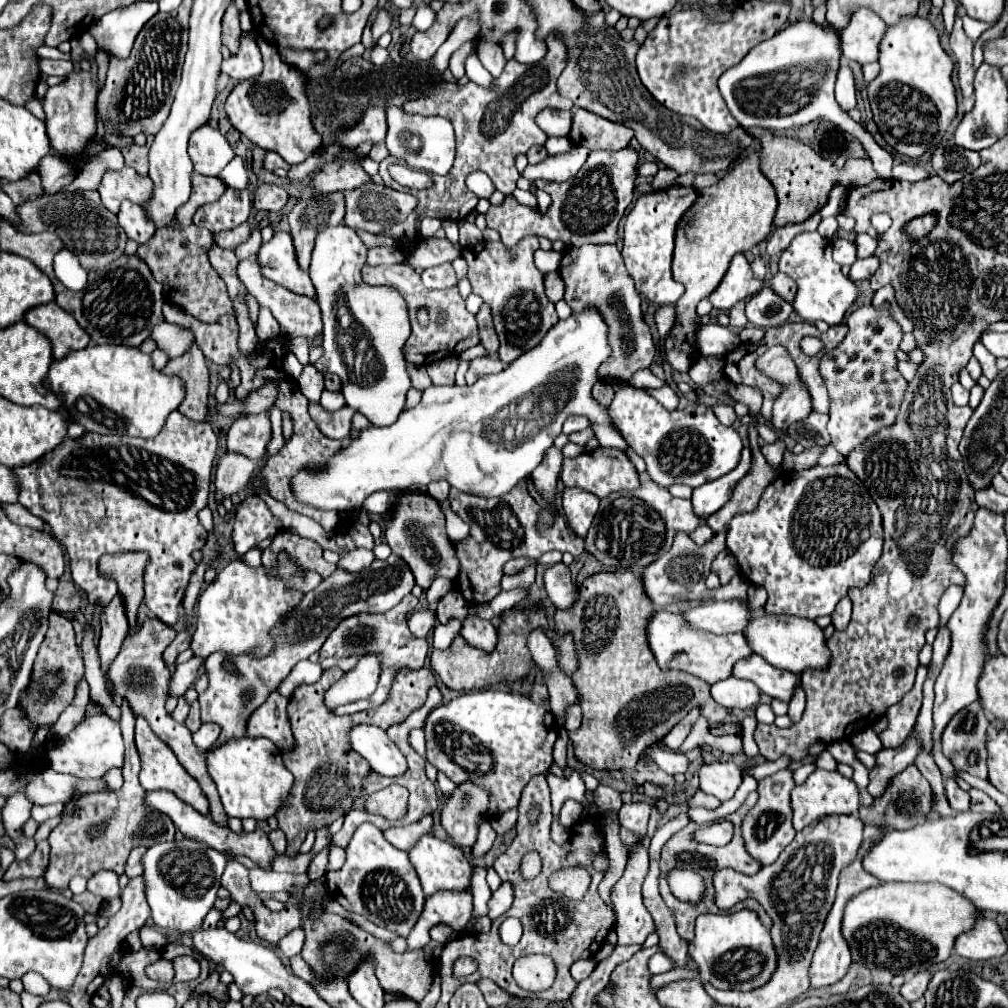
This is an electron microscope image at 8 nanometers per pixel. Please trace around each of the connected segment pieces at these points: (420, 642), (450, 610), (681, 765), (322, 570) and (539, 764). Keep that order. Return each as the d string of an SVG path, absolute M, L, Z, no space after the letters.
M407 595L397 607L393 607L387 613L361 613L357 617L349 617L343 619L335 631L327 637L327 641L323 643L323 649L319 651L321 659L327 657L349 657L349 655L367 655L367 653L379 653L381 655L381 677L379 677L379 685L375 689L375 693L367 699L355 701L355 703L347 703L341 707L335 707L333 713L335 715L351 715L351 713L359 713L359 711L367 711L373 707L379 707L387 701L389 691L391 691L391 683L395 679L395 673L399 673L399 669L421 669L425 665L425 657L427 657L427 641L425 639L415 639L407 627L407 617L417 609L419 599L415 595Z
M455 587L447 591L447 595L439 601L436 609L437 619L441 624L446 624L452 619L463 621L467 613L469 613L467 601L463 601L463 595Z
M653 745L651 747L651 759L669 775L685 773L687 771L687 757L679 751L669 751L661 748L662 745Z
M287 531L277 533L271 541L271 545L263 551L263 565L267 565L267 567L275 565L277 555L283 551L291 559L295 559L301 569L317 571L323 579L335 571L335 565L331 565L323 559L323 549L317 541L309 541L305 537L299 537L299 535L287 533Z
M469 691L461 697L435 707L425 721L427 761L441 773L445 773L455 785L471 781L489 793L487 817L499 817L519 805L519 795L533 775L547 773L553 763L553 745L557 741L557 725L553 715L531 699L505 691Z

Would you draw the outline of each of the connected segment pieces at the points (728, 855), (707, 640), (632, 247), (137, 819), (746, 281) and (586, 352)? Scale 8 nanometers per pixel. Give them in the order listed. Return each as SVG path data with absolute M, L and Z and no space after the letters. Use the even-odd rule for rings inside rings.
M751 793L749 799L747 799L747 803L741 807L743 811L737 811L737 813L731 815L731 821L735 823L735 837L733 837L731 843L725 845L725 847L713 847L713 845L697 843L695 839L689 839L689 837L685 835L685 831L673 835L673 837L665 843L665 847L663 847L663 851L661 851L661 873L667 873L667 871L673 869L673 867L693 869L693 871L699 871L699 875L705 879L707 885L711 885L711 877L713 877L715 869L723 869L723 867L731 867L731 869L735 869L735 871L739 871L739 873L745 873L745 875L755 875L755 873L761 869L761 865L759 865L759 861L755 861L755 859L747 853L747 849L745 849L745 845L743 845L743 837L741 837L741 821L743 821L743 817L747 815L747 809L755 805L755 801L757 801L757 793Z
M657 611L653 619L649 621L647 629L649 629L647 631L649 647L661 669L681 669L707 681L709 685L729 679L733 675L733 665L753 653L743 633L729 633L729 635L719 637L703 629L691 629L691 625L683 621L681 613Z
M669 187L641 195L627 215L627 227L623 235L623 259L635 287L641 295L657 305L673 305L683 295L683 285L671 277L671 259L675 247L675 229L679 219L697 201L697 191L691 187Z
M125 701L121 705L121 731L125 739L125 763L123 763L123 787L119 791L105 791L105 793L91 793L75 801L75 805L65 805L63 819L49 835L51 845L51 861L45 871L45 883L49 887L65 889L69 879L75 875L91 877L101 869L111 869L117 875L125 871L125 861L133 847L145 845L151 847L155 843L173 841L175 825L163 813L149 809L143 805L143 787L139 785L139 755L133 741L133 727L135 715Z
M739 253L733 257L727 275L723 277L723 281L719 283L715 293L711 293L709 301L713 303L715 309L727 311L737 303L747 301L761 289L763 289L763 281L755 279L755 275L749 267L749 261L745 259L743 253Z
M597 311L573 313L567 321L559 321L545 339L531 349L529 353L515 359L507 369L495 375L485 375L473 385L451 385L437 387L431 385L423 391L423 399L417 407L405 409L397 423L389 427L371 427L363 429L359 437L351 439L321 471L299 471L293 477L293 493L305 505L333 511L357 511L363 507L363 501L375 491L393 491L407 489L413 485L429 485L431 481L445 479L451 487L471 493L477 497L501 497L509 493L521 479L525 479L541 461L545 451L553 445L555 435L561 433L561 425L569 415L589 417L591 429L597 435L601 447L627 449L623 435L611 425L607 417L607 407L599 405L591 397L591 387L597 383L597 367L609 357L611 349L607 343L607 325ZM533 395L535 403L531 413L515 413L515 405Z

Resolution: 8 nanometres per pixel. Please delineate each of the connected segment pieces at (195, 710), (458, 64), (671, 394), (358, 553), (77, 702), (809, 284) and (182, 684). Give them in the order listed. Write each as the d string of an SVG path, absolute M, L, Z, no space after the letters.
M193 701L193 703L191 703L191 711L189 711L187 719L185 719L185 727L187 727L191 733L195 733L195 731L201 727L201 721L199 721L199 701Z
M467 41L467 43L463 43L463 45L451 55L451 59L449 59L449 69L451 69L451 73L453 73L457 79L461 79L461 77L465 75L465 59L467 59L471 53L475 53L475 43L473 43L473 41Z
M665 385L665 387L661 387L661 389L649 389L649 393L651 393L665 409L669 409L669 411L679 405L679 397L677 397L677 393L675 393L669 385Z
M353 549L353 551L349 551L347 555L343 555L339 559L337 567L343 569L343 571L349 571L349 573L359 573L359 571L367 569L371 563L373 563L371 561L371 551L367 551L367 549Z
M81 679L75 687L75 697L73 697L71 705L59 715L51 733L55 737L65 737L71 731L71 727L75 727L79 721L83 721L87 705L89 705L89 685L85 679Z
M817 231L813 233L799 233L787 251L783 251L779 259L779 271L789 275L799 291L793 301L793 307L799 317L803 317L809 323L825 321L831 327L839 325L845 317L845 313L851 309L851 305L859 297L857 285L841 273L841 267L831 259L831 241L821 237Z
M191 657L189 661L177 665L175 675L171 677L171 695L175 695L175 697L183 695L195 683L197 671L201 665L203 665L201 657Z

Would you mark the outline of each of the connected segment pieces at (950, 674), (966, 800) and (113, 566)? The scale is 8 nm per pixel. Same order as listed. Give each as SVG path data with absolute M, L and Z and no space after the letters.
M979 509L977 515L975 515L975 525L971 529L971 533L963 539L957 541L957 547L955 547L955 565L963 571L967 583L965 583L965 595L963 595L963 603L959 603L959 607L955 609L955 613L951 615L947 627L951 631L951 651L949 651L949 657L945 659L945 665L943 665L943 671L941 675L937 677L935 681L935 705L933 705L933 749L935 745L941 741L941 733L943 729L947 727L947 723L951 721L951 717L961 711L963 707L967 707L969 703L977 701L979 699L979 693L977 693L977 681L979 681L979 671L983 669L983 663L985 663L985 639L983 639L983 633L987 629L987 623L989 623L989 617L995 609L995 605L999 603L1003 591L1005 591L1005 573L1007 573L1007 537L1005 537L1005 531L1003 531L1003 521L1005 517L1003 515L995 515L987 509Z
M947 779L945 783L945 795L947 795L947 801L951 805L953 811L961 813L961 811L969 811L969 805L971 805L971 797L967 791L959 789L959 785L955 783L955 779Z
M129 551L129 553L115 553L105 555L101 559L101 573L113 577L119 585L119 593L125 599L127 617L131 627L135 625L137 607L143 599L143 569L147 565L147 553Z

